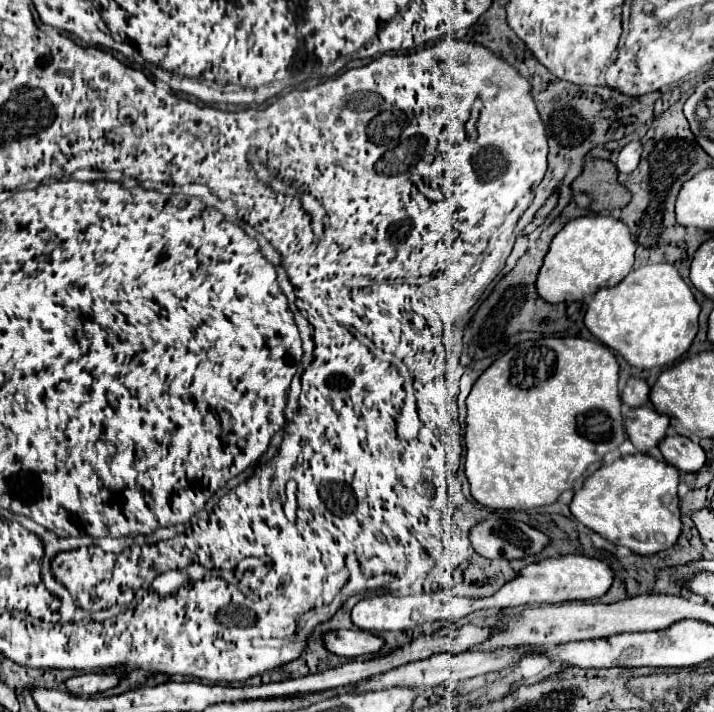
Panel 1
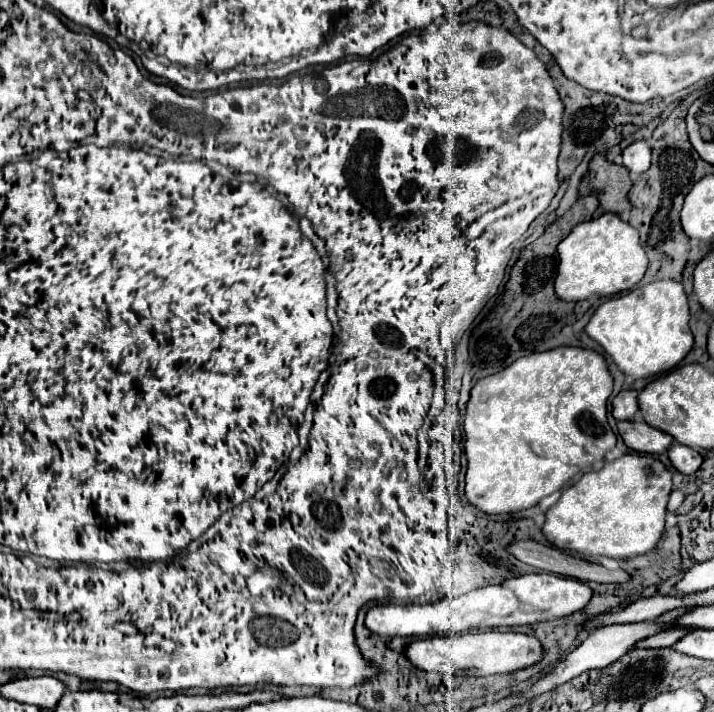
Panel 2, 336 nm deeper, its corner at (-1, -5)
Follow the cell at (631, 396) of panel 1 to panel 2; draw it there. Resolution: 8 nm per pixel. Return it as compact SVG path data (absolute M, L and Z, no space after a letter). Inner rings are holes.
M621 390L613 398L613 418L615 420L633 420L637 416L637 392L635 390Z

